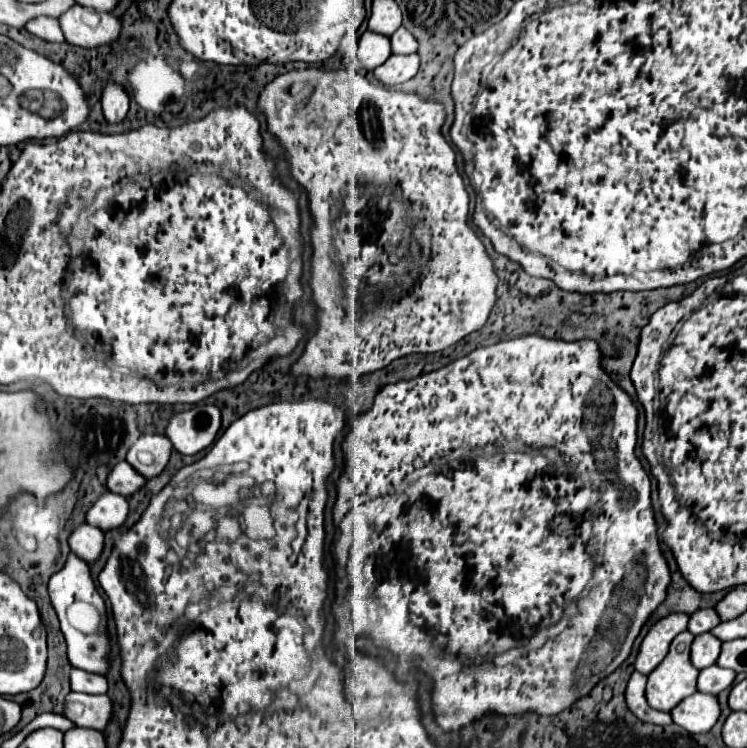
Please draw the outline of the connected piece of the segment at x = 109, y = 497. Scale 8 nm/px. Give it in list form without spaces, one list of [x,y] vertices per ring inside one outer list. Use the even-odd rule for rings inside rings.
[[[104,492],[86,514],[86,522],[102,532],[120,528],[128,518],[128,500],[114,492]]]

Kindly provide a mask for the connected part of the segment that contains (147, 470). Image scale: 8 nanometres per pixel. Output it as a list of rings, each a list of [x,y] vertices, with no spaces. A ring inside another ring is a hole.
[[[160,434],[140,436],[138,442],[128,450],[128,464],[132,464],[144,478],[158,476],[172,454],[172,442]]]

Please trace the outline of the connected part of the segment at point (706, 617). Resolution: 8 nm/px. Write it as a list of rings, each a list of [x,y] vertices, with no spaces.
[[[704,608],[704,610],[696,610],[694,614],[690,614],[690,622],[688,622],[688,630],[692,630],[692,634],[702,634],[702,632],[710,632],[714,626],[720,624],[720,616],[716,614],[714,608]]]

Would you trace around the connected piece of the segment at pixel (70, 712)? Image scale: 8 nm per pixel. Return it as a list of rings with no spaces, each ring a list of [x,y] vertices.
[[[72,692],[66,696],[64,716],[70,718],[76,726],[104,730],[112,716],[112,700],[108,696],[90,696]]]

